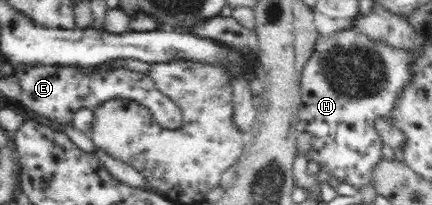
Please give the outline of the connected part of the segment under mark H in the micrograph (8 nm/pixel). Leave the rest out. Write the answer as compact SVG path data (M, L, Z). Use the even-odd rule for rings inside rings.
M337 29L329 34L320 34L316 49L310 55L309 61L306 62L303 68L303 73L301 76L301 88L302 88L302 114L304 114L304 130L306 133L312 135L312 146L304 153L307 161L315 161L320 165L322 170L329 174L329 176L334 176L339 182L346 182L346 184L351 184L354 188L359 189L366 184L372 183L372 173L373 169L383 160L382 155L382 138L380 134L376 131L375 121L384 117L386 119L391 119L397 106L397 101L399 100L399 95L403 92L402 86L406 86L406 82L410 82L410 66L414 62L416 55L412 51L406 51L404 49L396 49L390 45L386 45L384 41L370 41L370 38L362 33L358 33L356 29Z

